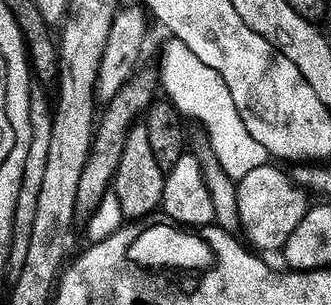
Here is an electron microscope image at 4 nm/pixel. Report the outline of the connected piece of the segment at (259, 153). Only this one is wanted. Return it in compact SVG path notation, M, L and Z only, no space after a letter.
M181 45L176 49L177 51L163 52L162 91L164 89L168 94L165 96L180 110L181 115L189 120L197 119L204 126L204 131L212 142L209 143L210 149L218 157L225 173L232 179L239 180L256 167L267 164L269 153L247 132L226 81L214 69L204 65L190 49Z

